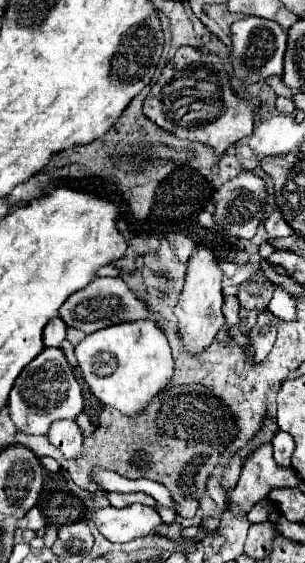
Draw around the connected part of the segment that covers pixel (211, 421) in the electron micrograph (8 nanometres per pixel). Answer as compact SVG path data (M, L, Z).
M178 385L162 393L140 417L124 417L112 407L100 413L98 427L92 437L84 441L84 453L78 459L64 459L64 455L48 443L48 437L32 437L18 433L18 443L32 449L38 457L54 457L66 467L80 489L94 485L92 469L102 467L128 479L154 479L168 487L178 503L180 517L194 517L200 497L206 493L206 483L220 463L228 445L236 439L238 427L230 407L226 407L206 385Z

